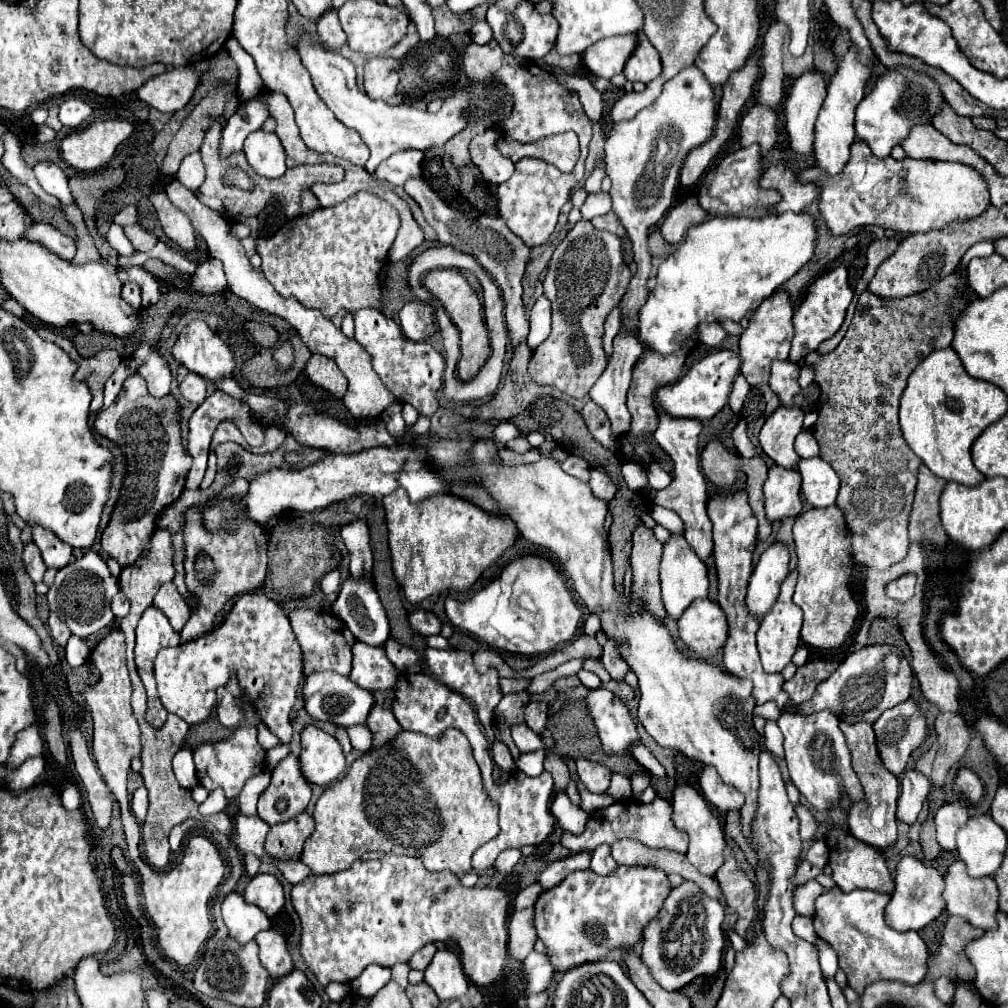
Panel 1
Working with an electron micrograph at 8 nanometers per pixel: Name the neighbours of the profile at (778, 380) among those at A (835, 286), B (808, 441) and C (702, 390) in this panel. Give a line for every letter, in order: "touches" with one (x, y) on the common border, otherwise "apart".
A: touches (792, 361)
B: apart
C: apart

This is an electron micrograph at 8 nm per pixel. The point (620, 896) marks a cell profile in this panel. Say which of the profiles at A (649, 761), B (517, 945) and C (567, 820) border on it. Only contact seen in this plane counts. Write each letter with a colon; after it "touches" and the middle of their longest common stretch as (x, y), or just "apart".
A: apart
B: touches (534, 923)
C: apart

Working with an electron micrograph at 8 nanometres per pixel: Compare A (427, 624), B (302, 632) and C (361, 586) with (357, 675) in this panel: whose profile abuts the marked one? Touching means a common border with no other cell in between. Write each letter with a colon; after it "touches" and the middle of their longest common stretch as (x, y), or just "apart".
A: apart
B: touches (351, 657)
C: touches (368, 643)

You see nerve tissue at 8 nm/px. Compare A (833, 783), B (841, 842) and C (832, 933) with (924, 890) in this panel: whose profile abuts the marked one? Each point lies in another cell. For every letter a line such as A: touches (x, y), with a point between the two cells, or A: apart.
A: apart
B: touches (894, 884)
C: touches (890, 925)

